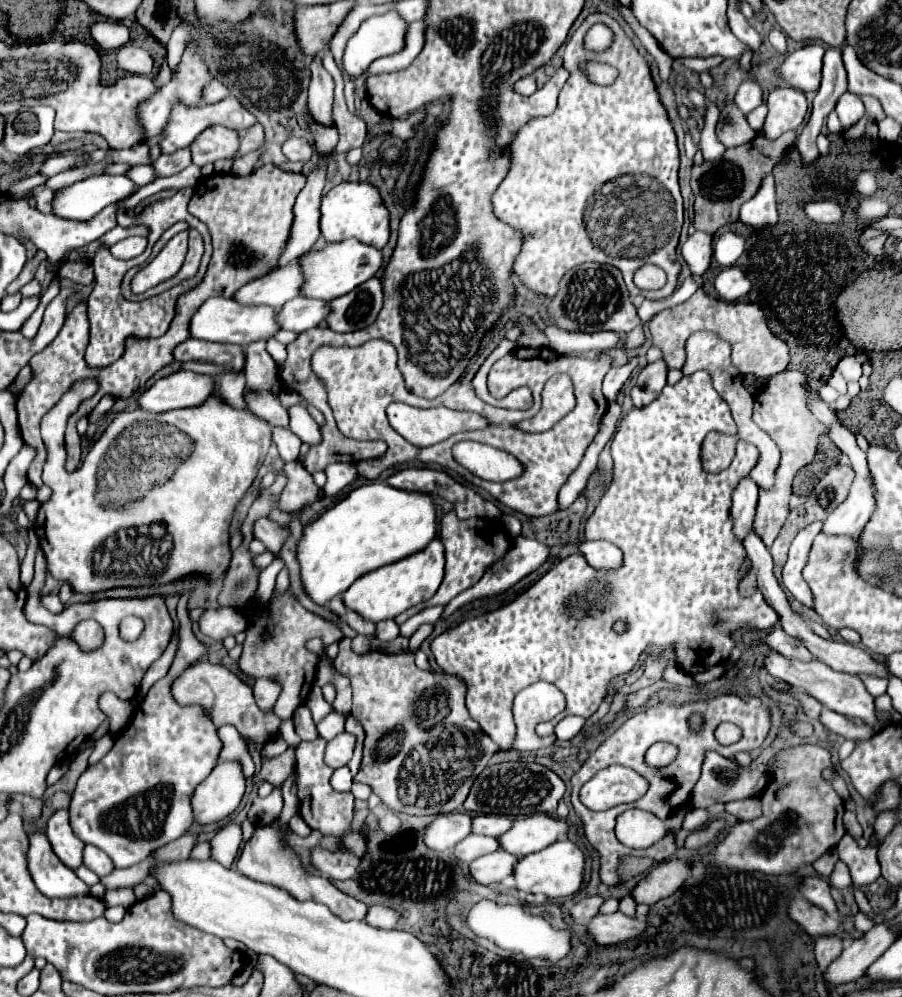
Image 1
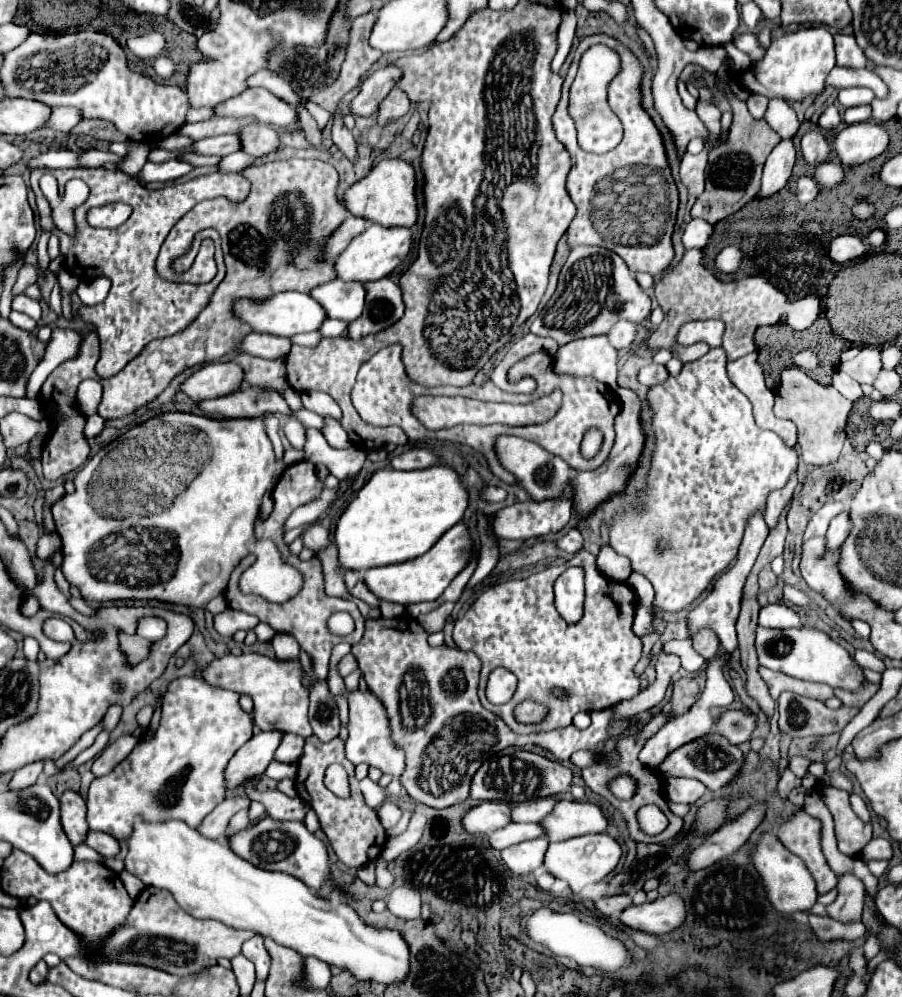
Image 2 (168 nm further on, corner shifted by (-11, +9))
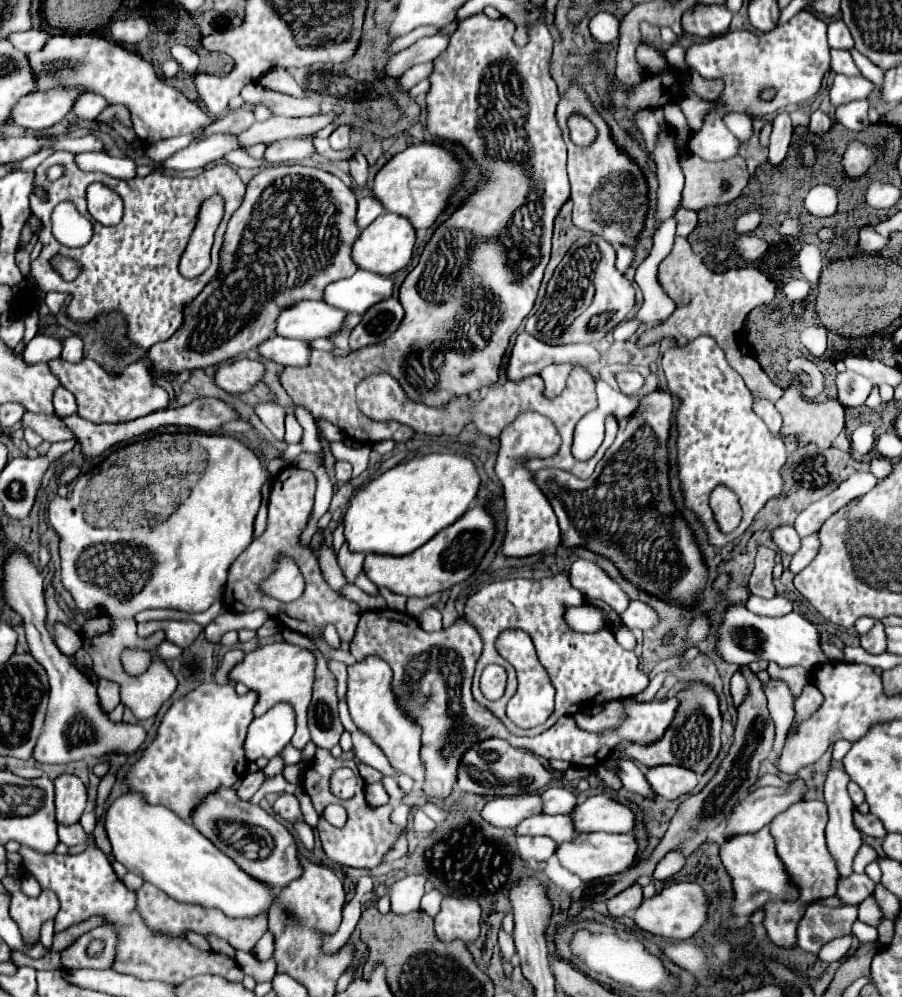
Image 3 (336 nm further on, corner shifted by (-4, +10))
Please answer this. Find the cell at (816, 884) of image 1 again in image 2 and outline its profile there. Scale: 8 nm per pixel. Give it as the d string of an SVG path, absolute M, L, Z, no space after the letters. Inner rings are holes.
M800 809L780 825L778 839L784 843L788 851L798 855L806 863L808 871L816 879L818 893L824 895L836 887L838 875L826 863L820 843L820 831L822 831L820 819L810 817L804 809Z

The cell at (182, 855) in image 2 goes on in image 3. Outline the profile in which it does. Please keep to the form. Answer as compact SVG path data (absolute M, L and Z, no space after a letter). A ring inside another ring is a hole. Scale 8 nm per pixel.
M127 792L111 802L107 808L105 830L115 860L121 862L127 872L141 876L177 902L217 908L229 918L255 918L267 914L277 900L277 890L271 884L243 872L195 826L183 822L165 806L143 802L141 794Z

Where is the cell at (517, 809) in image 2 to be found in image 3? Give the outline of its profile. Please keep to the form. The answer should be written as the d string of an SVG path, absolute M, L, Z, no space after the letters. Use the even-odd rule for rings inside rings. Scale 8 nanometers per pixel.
M547 788L541 792L543 814L567 814L575 804L577 796L565 788Z

